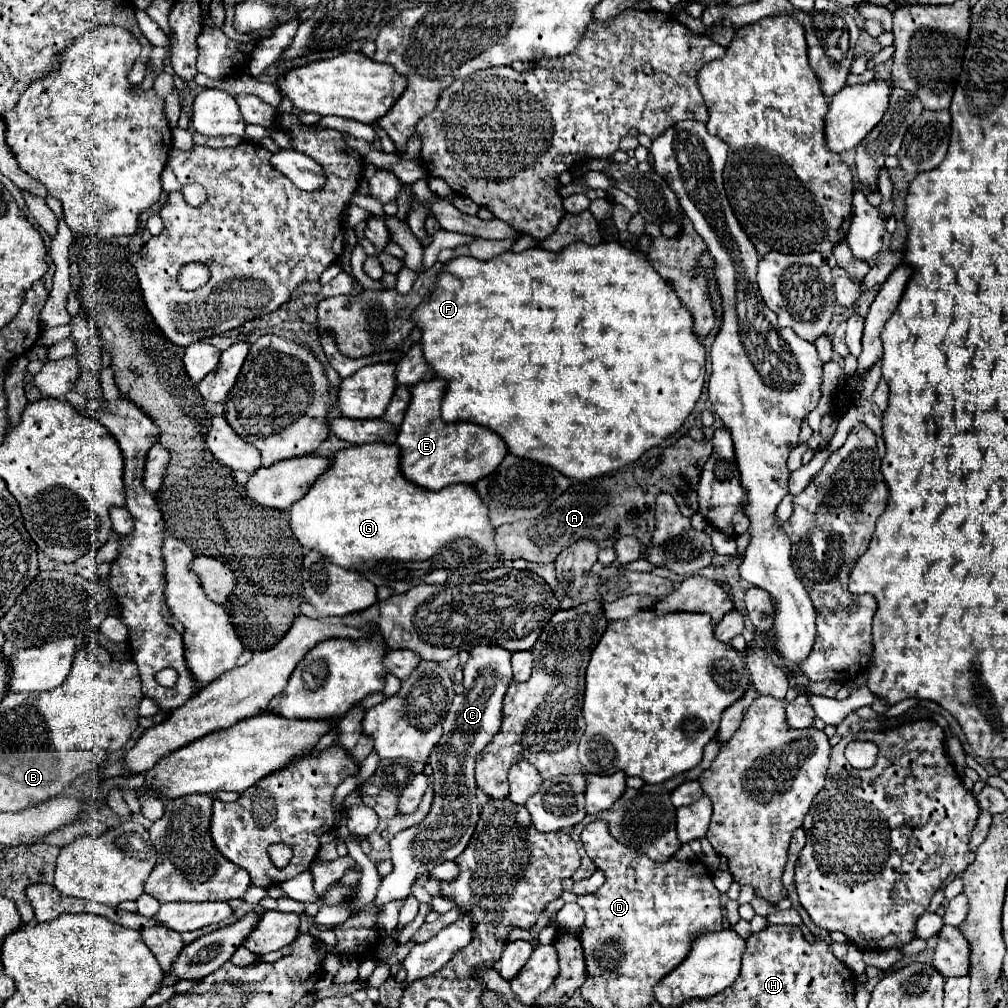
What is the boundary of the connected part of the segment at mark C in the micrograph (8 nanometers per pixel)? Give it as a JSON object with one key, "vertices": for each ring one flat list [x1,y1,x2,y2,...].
{"vertices":[[476,645,470,651,470,659,464,665,464,695,454,697,448,717,444,721,444,733,440,737,440,751,430,755,428,765,432,767,432,787,434,801,428,815,414,827,396,833,390,839,392,863,394,869,386,877,382,877,374,907,382,907,394,899,406,899,410,895,410,887,420,873,434,869,444,861,456,859,464,845,468,845,476,821,478,821,478,803,476,803,476,779,474,765,476,755,492,741,492,737,500,731,502,725,502,699,512,681,510,669,510,651,504,647,492,645]]}

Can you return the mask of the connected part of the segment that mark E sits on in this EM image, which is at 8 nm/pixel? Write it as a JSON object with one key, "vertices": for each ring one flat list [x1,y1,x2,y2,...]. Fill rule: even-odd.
{"vertices":[[434,377,428,381,418,381,414,385,412,401,408,413,404,415,396,439,398,447,402,449,400,467,404,477,424,489,434,489,434,491,452,483,472,485,488,477,488,473,492,473,508,453,504,439,488,427,466,421,456,421,456,423,442,421,440,405,446,391,444,383,446,381,442,377]]}

